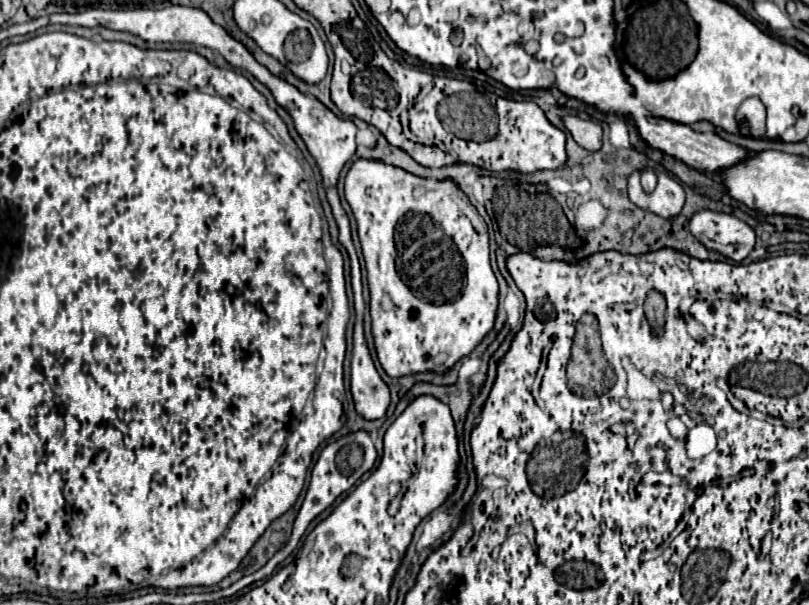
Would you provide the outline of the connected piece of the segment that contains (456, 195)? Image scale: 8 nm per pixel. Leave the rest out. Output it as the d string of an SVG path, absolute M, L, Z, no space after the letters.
M358 159L352 163L346 175L346 199L358 223L368 271L372 335L384 371L390 377L402 377L408 373L450 369L494 327L498 311L498 281L490 267L486 221L452 179L424 179L376 159Z

